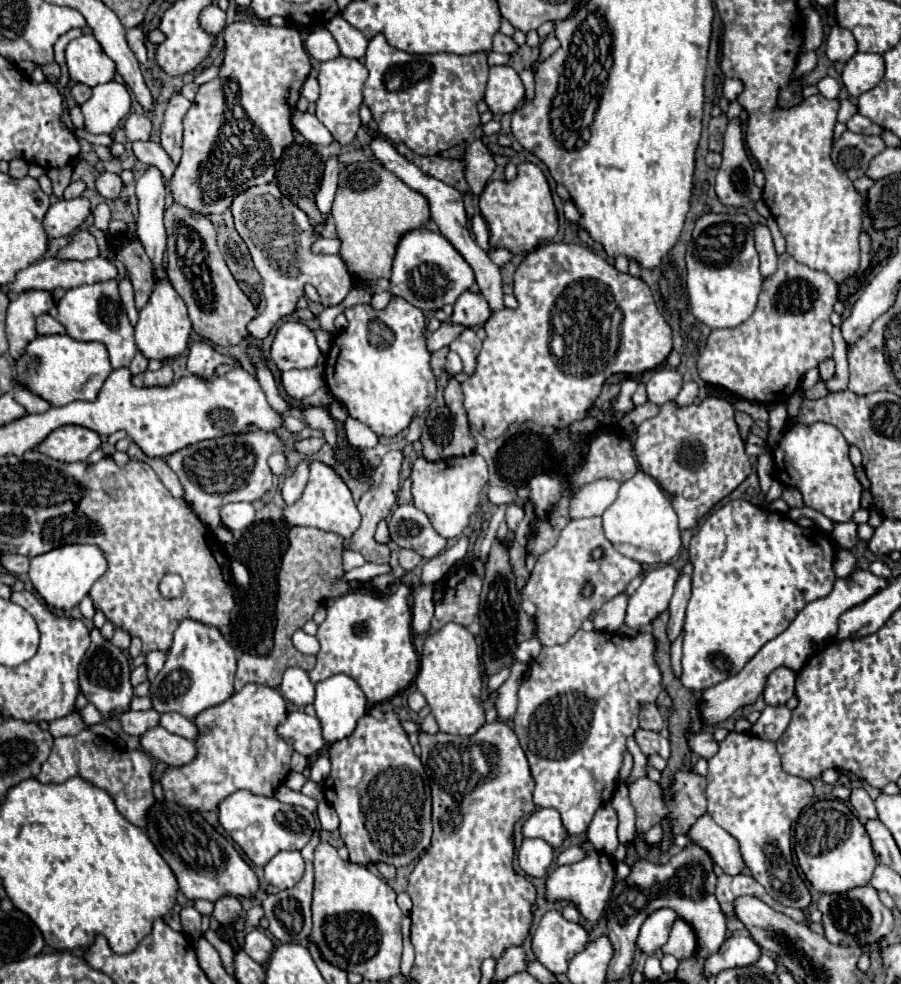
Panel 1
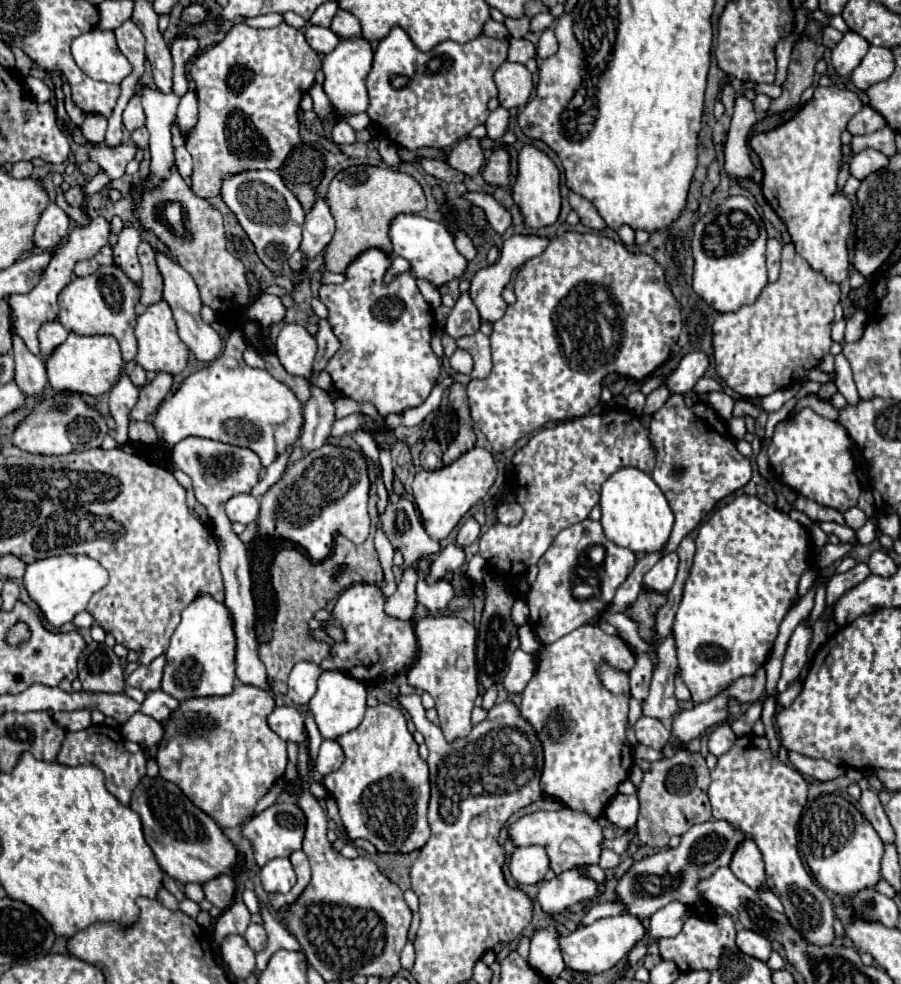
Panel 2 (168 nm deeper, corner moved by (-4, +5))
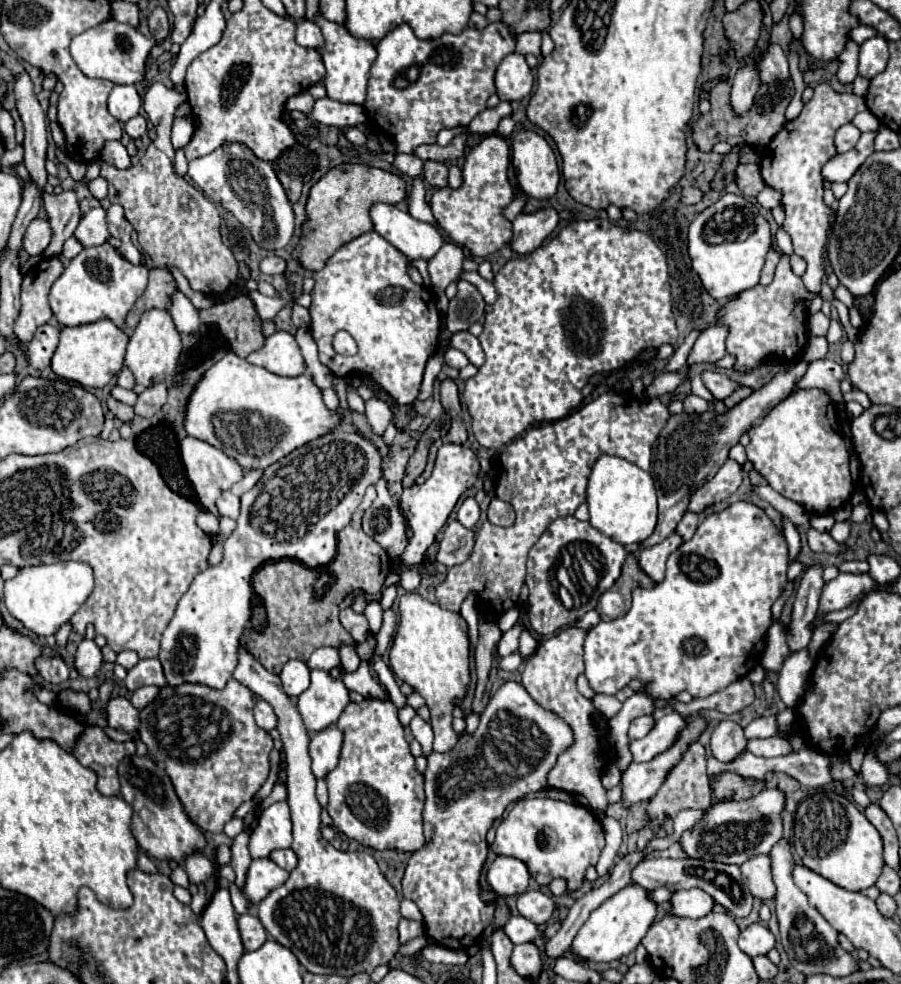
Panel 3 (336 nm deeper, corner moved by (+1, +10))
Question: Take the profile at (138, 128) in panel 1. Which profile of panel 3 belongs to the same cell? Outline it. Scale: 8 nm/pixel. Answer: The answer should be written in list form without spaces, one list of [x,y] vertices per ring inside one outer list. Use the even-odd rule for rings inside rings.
[[[114,86],[108,96],[108,112],[122,124],[138,116],[140,106],[142,100],[134,86]]]

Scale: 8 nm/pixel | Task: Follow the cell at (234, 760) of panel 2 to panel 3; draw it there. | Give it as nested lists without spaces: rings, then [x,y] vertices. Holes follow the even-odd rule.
[[[230,678],[222,690],[214,690],[202,684],[180,684],[174,688],[164,686],[160,688],[158,698],[154,698],[150,706],[140,710],[138,734],[148,748],[148,756],[158,766],[162,766],[162,770],[166,770],[186,810],[186,816],[204,832],[222,832],[226,822],[230,822],[230,818],[234,816],[236,808],[252,800],[252,796],[268,778],[268,754],[274,746],[270,734],[254,722],[252,708],[254,694],[246,686]]]

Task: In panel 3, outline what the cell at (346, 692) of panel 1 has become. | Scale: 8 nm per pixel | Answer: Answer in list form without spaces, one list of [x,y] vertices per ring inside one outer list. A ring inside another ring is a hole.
[[[312,670],[310,686],[298,698],[298,712],[306,730],[314,734],[336,724],[348,702],[348,688],[338,676],[324,670]]]

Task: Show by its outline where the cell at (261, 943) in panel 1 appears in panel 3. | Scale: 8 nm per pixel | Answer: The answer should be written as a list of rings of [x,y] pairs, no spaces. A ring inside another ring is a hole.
[[[254,914],[238,916],[238,928],[240,928],[242,944],[246,950],[258,950],[268,940],[266,930],[262,928],[260,920]]]

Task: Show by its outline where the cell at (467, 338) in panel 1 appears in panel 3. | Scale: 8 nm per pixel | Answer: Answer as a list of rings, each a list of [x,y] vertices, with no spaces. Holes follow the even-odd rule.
[[[456,332],[452,336],[452,346],[462,350],[466,354],[466,358],[474,366],[482,366],[484,364],[484,350],[480,346],[480,340],[476,336],[472,336],[470,332]]]

